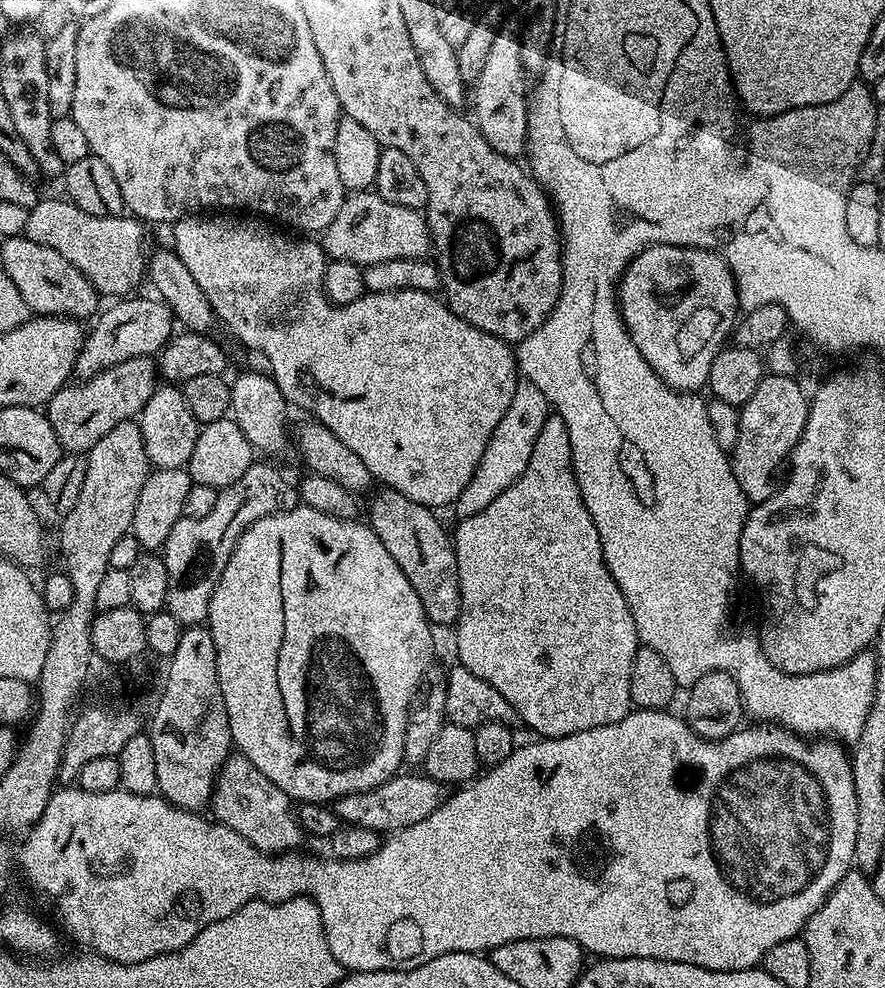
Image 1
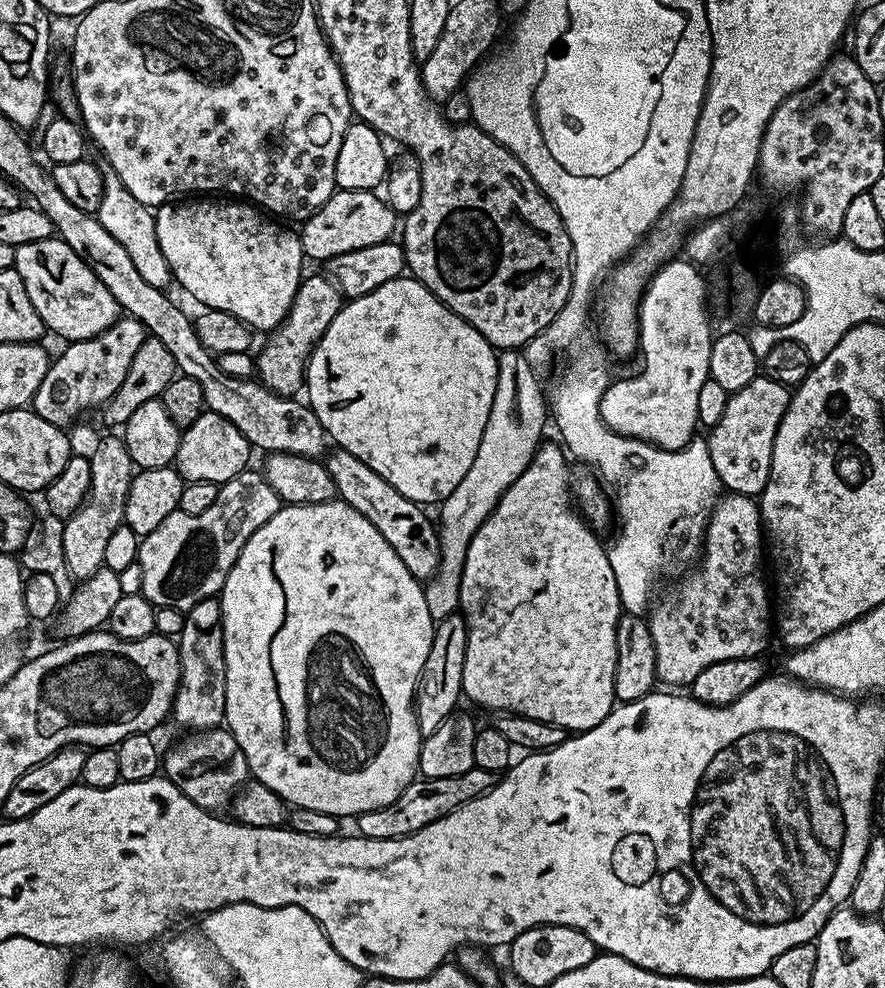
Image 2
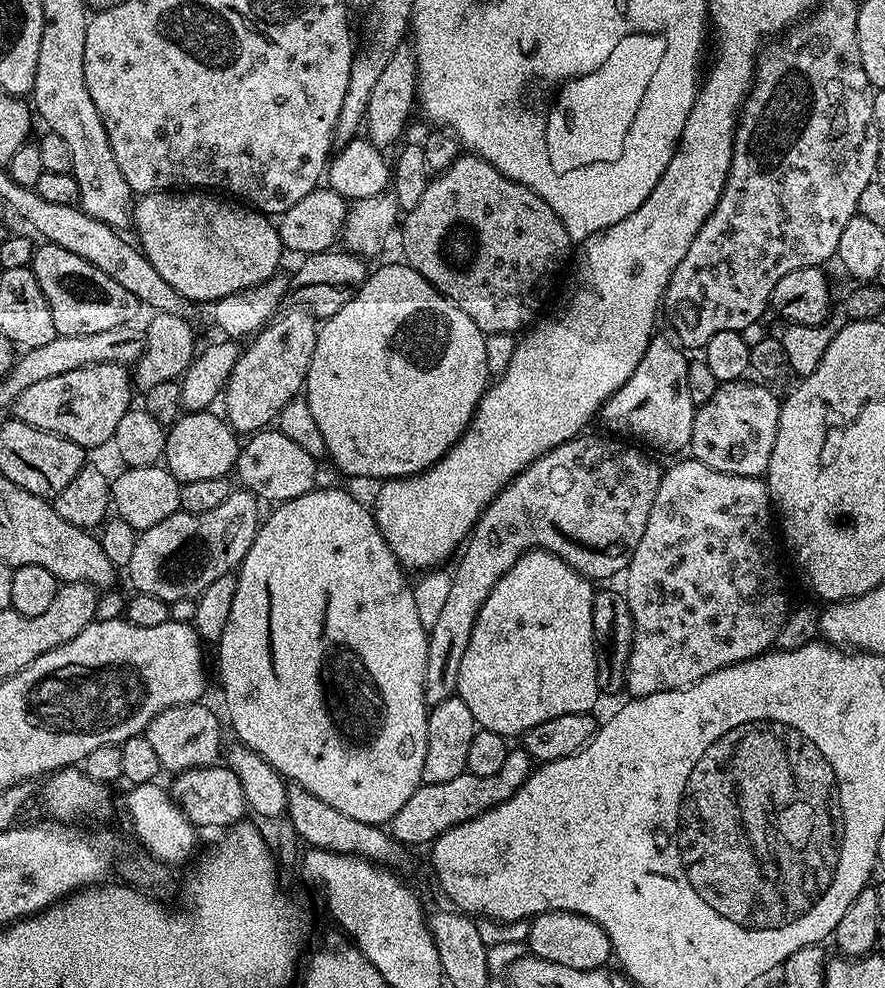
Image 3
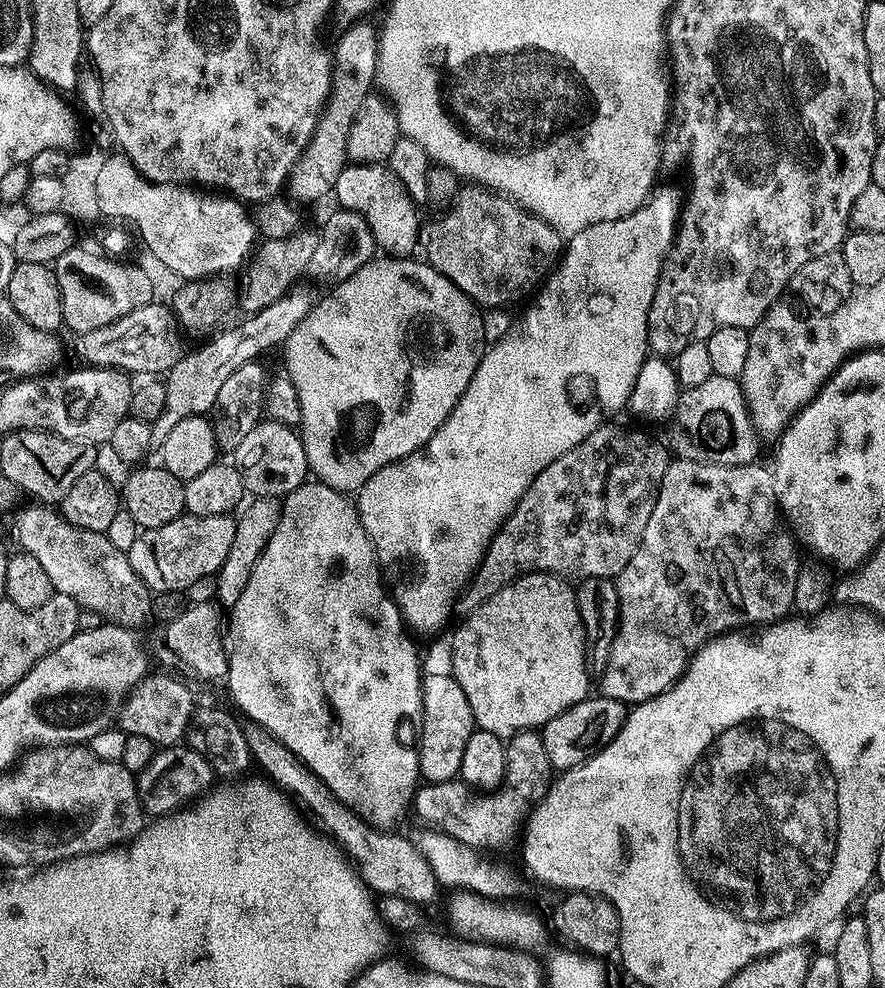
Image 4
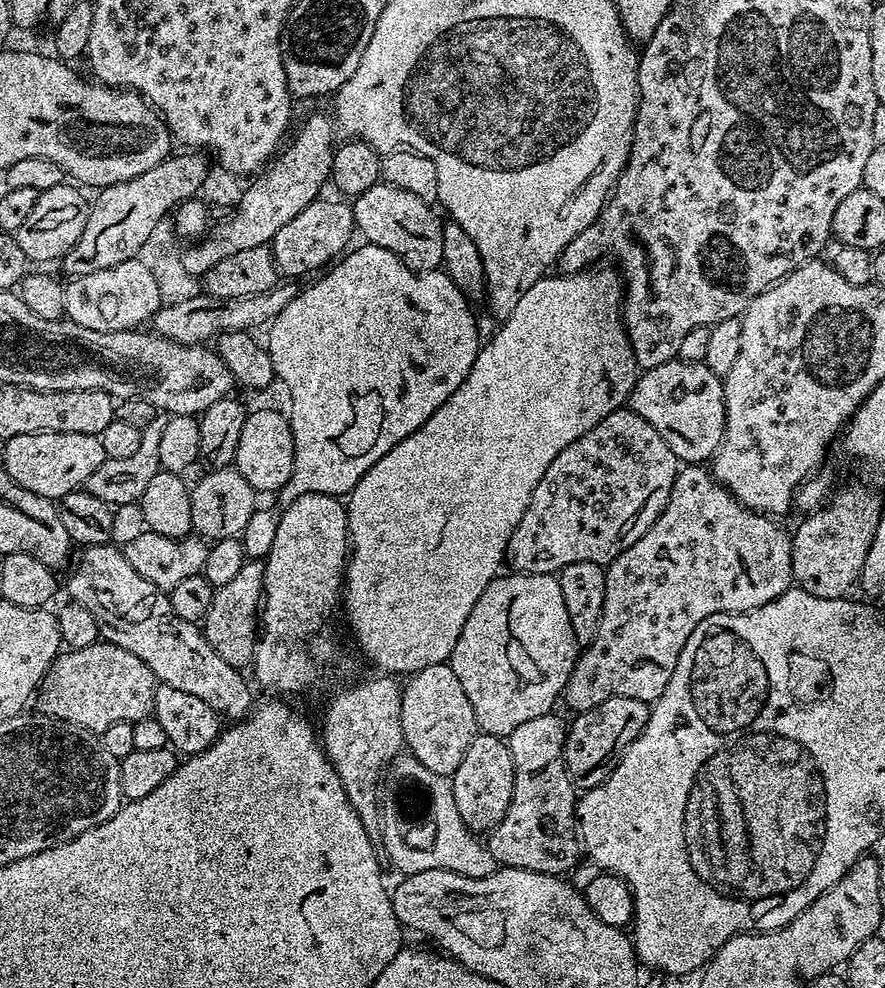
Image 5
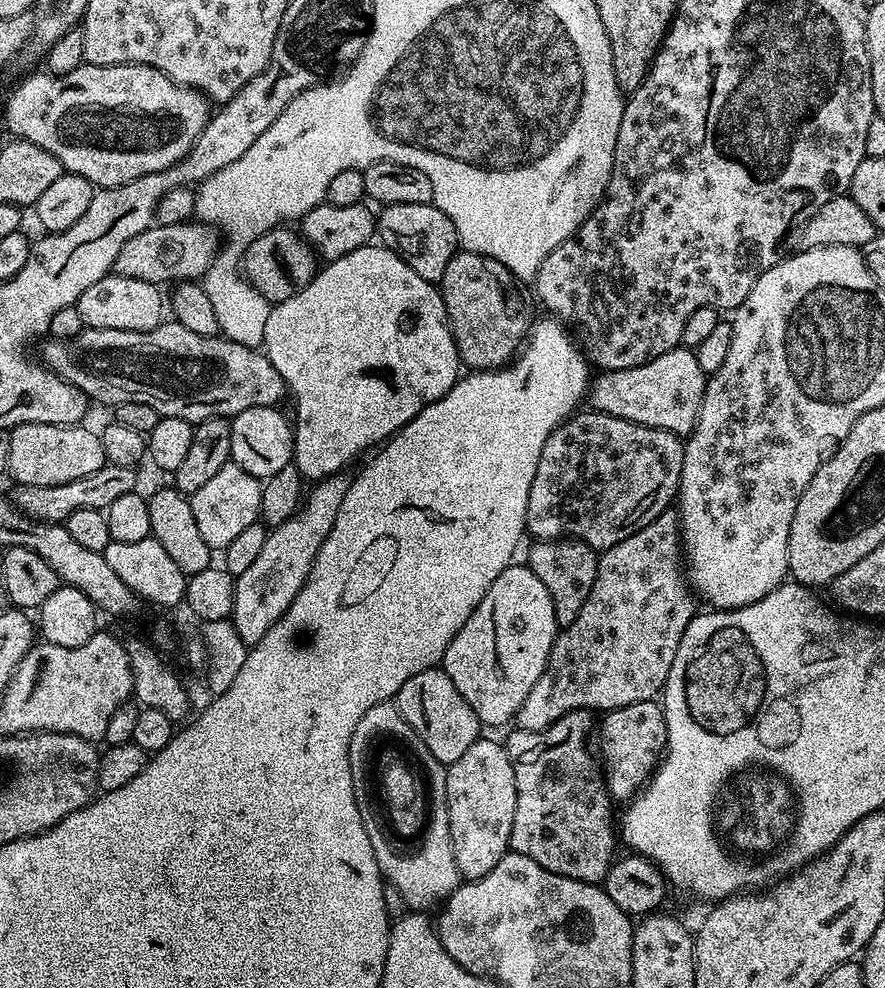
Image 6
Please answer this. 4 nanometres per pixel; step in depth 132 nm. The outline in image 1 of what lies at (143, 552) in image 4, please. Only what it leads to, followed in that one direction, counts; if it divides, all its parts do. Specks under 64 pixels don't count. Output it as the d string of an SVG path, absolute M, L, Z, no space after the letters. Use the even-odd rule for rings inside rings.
M253 462L238 482L219 489L218 502L214 502L210 514L202 518L183 516L174 522L174 530L170 530L170 538L166 538L162 549L166 566L164 608L174 614L182 625L203 625L208 618L210 598L218 586L218 578L222 578L222 570L226 570L226 562L230 562L230 554L234 554L234 546L244 531L254 522L273 516L275 512L288 512L297 504L298 488L295 483L291 484L278 469Z

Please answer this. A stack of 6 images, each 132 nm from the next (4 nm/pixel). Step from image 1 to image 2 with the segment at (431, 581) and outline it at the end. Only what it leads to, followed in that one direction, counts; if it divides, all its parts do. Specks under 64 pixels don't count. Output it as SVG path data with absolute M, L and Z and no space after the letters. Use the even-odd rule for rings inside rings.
M333 447L327 453L326 463L330 478L334 478L337 497L354 506L354 510L358 510L358 514L368 519L378 529L378 534L394 546L394 554L402 558L413 578L421 582L431 580L440 570L440 533L433 517L431 520L424 513L427 511L421 505L410 502L410 498L402 498L402 494L398 494L386 478L374 474L366 462L358 462L358 458L346 450Z

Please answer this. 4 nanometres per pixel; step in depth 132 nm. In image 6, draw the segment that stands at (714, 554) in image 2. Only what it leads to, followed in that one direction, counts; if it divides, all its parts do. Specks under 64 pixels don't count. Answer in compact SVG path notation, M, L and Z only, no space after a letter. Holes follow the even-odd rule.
M669 510L658 514L650 526L642 526L642 530L630 534L630 538L599 553L594 586L590 586L586 603L578 610L578 618L557 635L546 670L542 678L534 682L534 690L526 694L526 702L522 702L515 718L515 727L522 732L537 732L571 712L611 710L659 697L670 666L674 666L674 654L678 654L682 634L697 615L696 604L697 597L682 567L680 513Z

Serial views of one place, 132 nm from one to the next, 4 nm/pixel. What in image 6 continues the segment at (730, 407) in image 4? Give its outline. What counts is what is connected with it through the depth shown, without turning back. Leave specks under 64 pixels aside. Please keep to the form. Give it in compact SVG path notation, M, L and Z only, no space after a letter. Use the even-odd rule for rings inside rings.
M677 346L642 366L604 370L599 375L600 377L597 380L595 377L590 384L591 407L595 411L605 412L642 426L661 428L667 432L673 432L674 435L681 438L692 435L700 407L704 401L704 385L706 383L706 373L702 370L702 366L698 366L698 358L693 349Z

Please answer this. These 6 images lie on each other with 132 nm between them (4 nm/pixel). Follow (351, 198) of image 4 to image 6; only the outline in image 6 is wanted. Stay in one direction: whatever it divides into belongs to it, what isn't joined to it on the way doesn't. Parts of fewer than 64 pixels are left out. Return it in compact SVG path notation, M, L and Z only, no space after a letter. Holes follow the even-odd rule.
M389 204L383 209L384 213L378 216L378 240L385 248L391 252L396 252L406 263L422 278L438 282L442 274L446 274L446 266L450 266L450 258L454 258L458 251L458 241L456 239L456 227L450 218L442 210L438 210L436 205L431 204Z

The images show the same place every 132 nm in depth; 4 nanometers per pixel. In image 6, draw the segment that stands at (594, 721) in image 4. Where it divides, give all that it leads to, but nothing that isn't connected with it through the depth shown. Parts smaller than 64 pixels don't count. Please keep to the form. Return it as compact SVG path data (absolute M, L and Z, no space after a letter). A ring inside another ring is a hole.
M651 699L605 711L601 716L604 717L601 720L599 717L598 720L598 736L600 732L598 756L602 761L604 785L617 801L626 802L644 787L648 777L656 771L661 756L664 755L666 742L664 710L655 699Z

